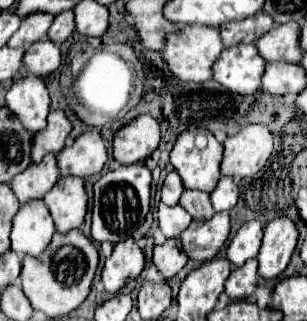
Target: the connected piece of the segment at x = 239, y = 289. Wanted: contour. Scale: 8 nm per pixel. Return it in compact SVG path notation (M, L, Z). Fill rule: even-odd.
M250 259L242 267L234 269L230 277L226 279L226 295L236 301L236 299L248 299L258 283L258 261Z

